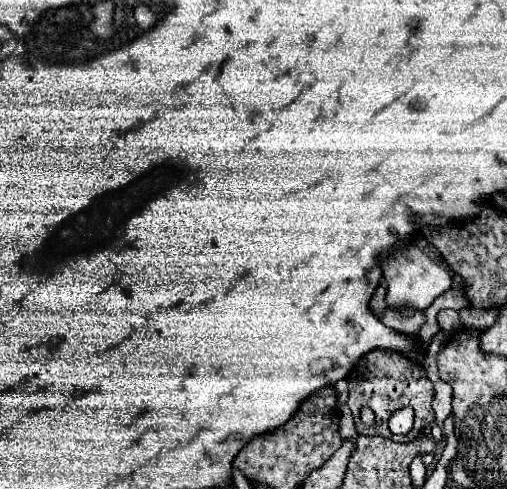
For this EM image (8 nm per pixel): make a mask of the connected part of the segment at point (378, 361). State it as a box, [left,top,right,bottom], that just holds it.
[348,349,434,441]

